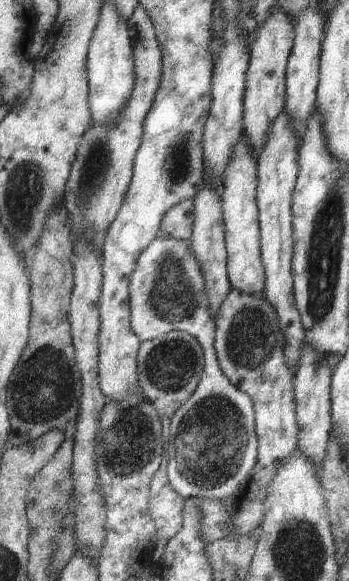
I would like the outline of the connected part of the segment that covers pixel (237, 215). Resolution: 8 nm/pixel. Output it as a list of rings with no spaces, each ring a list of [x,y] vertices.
[[[242,139],[233,150],[222,181],[222,203],[227,231],[228,276],[232,289],[254,296],[266,290],[266,269],[262,260],[262,233],[258,207],[258,161],[250,145]]]

